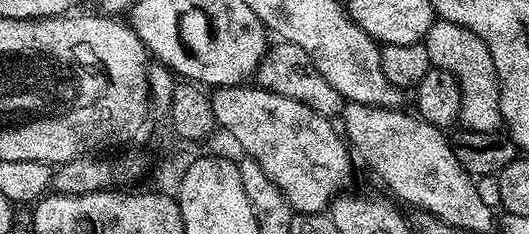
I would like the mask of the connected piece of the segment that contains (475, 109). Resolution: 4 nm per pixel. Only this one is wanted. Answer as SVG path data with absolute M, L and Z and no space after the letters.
M440 19L434 20L427 31L423 44L427 47L430 62L438 69L451 71L459 83L461 92L460 124L468 131L495 133L502 128L501 120L501 84L495 71L495 63L491 59L491 51L487 51L487 43L475 35L467 27L459 23L451 23Z

